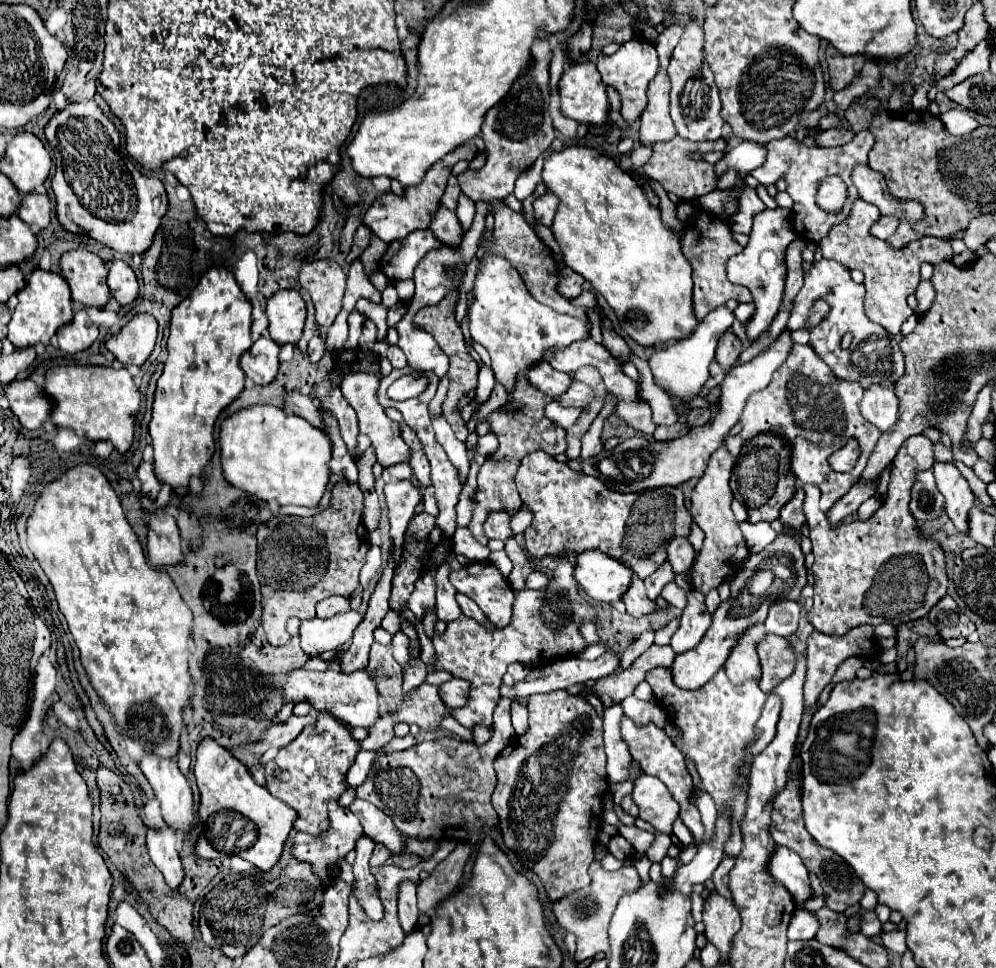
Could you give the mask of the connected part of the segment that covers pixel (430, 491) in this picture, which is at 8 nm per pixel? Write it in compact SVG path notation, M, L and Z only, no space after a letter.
M433 485L426 486L424 488L424 512L436 516L438 514L438 508L436 508L435 490Z

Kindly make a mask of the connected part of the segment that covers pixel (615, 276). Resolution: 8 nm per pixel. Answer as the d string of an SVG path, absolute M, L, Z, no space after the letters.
M568 146L562 152L550 154L544 162L542 180L560 198L552 232L564 250L566 266L584 276L604 296L616 312L620 328L644 348L688 338L698 326L696 314L692 312L692 266L682 256L678 234L662 222L660 208L648 202L642 186L630 174L622 172L614 160L584 146Z

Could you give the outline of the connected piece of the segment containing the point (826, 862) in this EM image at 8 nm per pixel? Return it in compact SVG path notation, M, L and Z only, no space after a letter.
M794 760L792 768L790 768L790 782L786 784L784 792L780 792L774 800L774 810L772 810L772 838L778 846L786 846L790 850L794 850L802 860L804 866L814 872L820 874L824 892L828 894L828 908L834 912L846 912L850 906L858 904L862 894L864 894L864 884L862 880L856 876L856 872L852 872L852 866L848 862L844 862L840 856L836 856L832 850L816 844L816 840L812 840L812 836L808 834L808 830L804 828L804 820L802 820L802 806L800 806L800 788L798 788L800 776L798 776L798 760Z

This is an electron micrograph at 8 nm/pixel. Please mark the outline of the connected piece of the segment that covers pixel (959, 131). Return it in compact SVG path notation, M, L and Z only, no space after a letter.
M950 110L950 112L942 114L940 120L942 120L944 128L954 136L962 136L962 134L968 134L974 128L978 128L978 122L964 110Z

